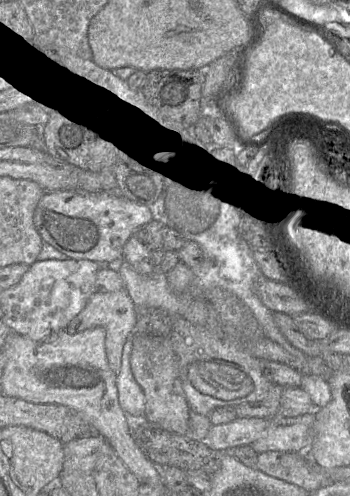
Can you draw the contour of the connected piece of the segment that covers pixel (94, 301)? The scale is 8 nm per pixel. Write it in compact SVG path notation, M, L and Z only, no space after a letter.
M125 289L94 293L83 310L66 326L65 331L75 334L94 327L102 327L106 331L105 350L110 368L118 373L121 367L122 351L125 342L136 324L136 306Z

